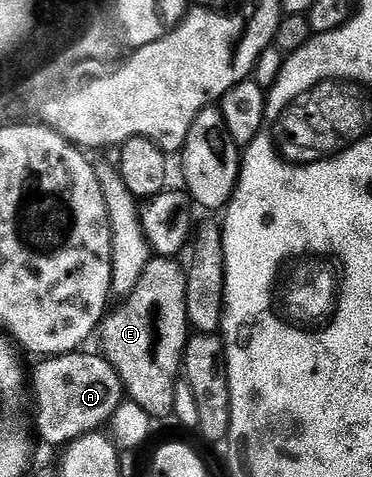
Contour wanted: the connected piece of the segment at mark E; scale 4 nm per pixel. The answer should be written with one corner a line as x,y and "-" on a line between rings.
150,256
139,283
99,326
100,352
115,367
128,400
139,403
153,419
172,414
185,351
191,345
187,313
189,275
186,266
179,262
172,257

